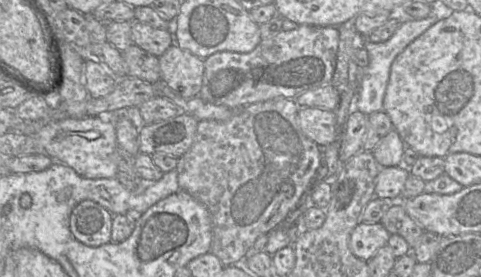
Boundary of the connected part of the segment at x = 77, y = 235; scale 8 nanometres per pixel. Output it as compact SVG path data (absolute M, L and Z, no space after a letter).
M84 200L70 215L70 231L74 239L90 247L111 242L113 214L100 204Z

